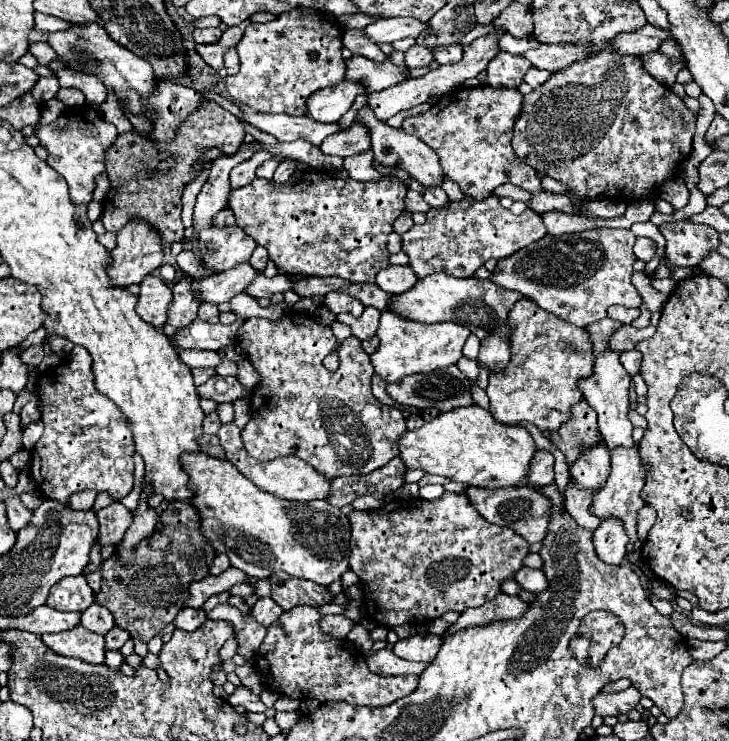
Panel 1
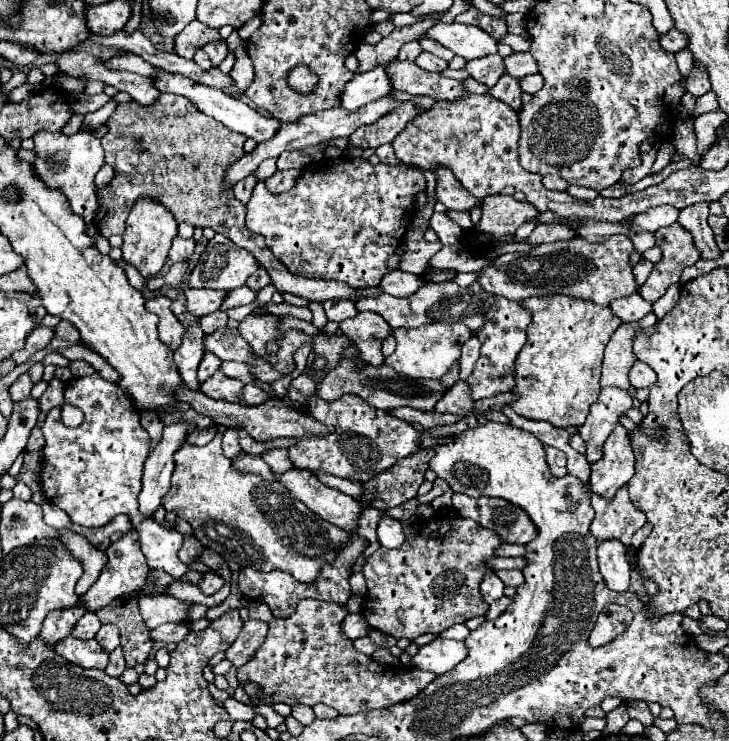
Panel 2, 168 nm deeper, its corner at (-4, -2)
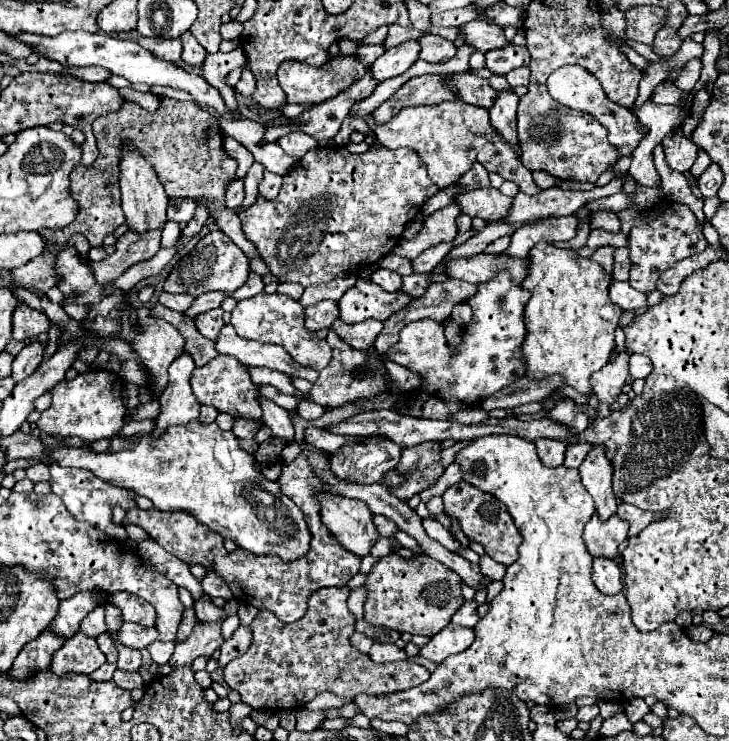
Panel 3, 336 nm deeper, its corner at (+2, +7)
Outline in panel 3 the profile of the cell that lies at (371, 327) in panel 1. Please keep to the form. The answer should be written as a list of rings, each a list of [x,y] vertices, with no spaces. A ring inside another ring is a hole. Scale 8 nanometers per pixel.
[[[340,319],[332,323],[330,327],[344,343],[348,343],[352,349],[366,351],[370,343],[374,343],[376,335],[382,331],[380,321],[362,321],[360,325],[344,325]]]

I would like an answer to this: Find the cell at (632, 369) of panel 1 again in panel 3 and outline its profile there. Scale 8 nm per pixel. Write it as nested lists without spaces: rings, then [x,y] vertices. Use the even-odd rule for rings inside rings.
[[[632,355],[630,357],[630,377],[632,379],[646,379],[652,371],[652,361],[646,355]]]

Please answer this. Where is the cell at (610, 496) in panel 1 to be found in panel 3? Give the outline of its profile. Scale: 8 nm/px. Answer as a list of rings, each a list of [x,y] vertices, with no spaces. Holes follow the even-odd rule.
[[[596,515],[584,529],[584,541],[588,553],[592,557],[604,557],[604,559],[618,559],[620,545],[628,537],[628,525],[618,517],[610,517],[606,523],[602,523]]]

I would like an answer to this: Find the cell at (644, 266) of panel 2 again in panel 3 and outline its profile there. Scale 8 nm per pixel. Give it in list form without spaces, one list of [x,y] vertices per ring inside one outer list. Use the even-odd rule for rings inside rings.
[[[622,247],[622,249],[616,249],[614,251],[614,271],[612,271],[612,277],[616,281],[628,281],[628,249]]]

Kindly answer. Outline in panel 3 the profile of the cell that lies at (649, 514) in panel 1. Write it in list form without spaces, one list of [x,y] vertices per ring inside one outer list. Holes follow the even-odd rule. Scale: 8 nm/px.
[[[620,503],[616,513],[630,525],[630,529],[628,529],[630,537],[632,537],[632,535],[638,535],[642,529],[646,529],[646,527],[656,519],[656,515],[652,515],[650,511],[642,511],[642,509],[632,507],[632,505],[628,505],[628,503]]]

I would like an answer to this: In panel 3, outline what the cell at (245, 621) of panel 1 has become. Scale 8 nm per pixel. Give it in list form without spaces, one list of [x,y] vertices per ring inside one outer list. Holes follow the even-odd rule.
[[[238,627],[238,631],[232,635],[232,639],[226,641],[226,643],[222,643],[222,647],[220,647],[220,657],[218,657],[218,665],[220,665],[220,667],[226,667],[232,659],[244,655],[244,653],[248,651],[250,637],[252,637],[250,627]]]

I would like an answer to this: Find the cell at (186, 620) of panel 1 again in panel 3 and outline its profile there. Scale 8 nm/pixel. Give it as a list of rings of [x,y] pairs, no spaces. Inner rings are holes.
[[[122,623],[116,639],[130,649],[144,649],[156,641],[156,627],[142,627],[138,623]]]

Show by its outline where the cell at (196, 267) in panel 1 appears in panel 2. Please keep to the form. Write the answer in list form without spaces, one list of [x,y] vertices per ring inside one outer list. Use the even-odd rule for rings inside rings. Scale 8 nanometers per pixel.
[[[176,236],[168,258],[172,262],[186,262],[192,258],[192,254],[194,254],[194,240],[182,240],[180,236]]]

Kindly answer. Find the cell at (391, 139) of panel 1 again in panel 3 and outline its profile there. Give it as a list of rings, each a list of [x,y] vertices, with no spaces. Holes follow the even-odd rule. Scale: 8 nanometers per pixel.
[[[492,187],[462,193],[460,197],[456,197],[456,203],[464,205],[466,215],[480,217],[484,221],[502,221],[512,209],[512,197],[506,197]]]

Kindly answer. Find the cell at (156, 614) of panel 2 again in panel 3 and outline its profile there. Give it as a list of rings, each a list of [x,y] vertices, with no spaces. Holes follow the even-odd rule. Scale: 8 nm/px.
[[[114,593],[110,595],[110,603],[120,609],[122,621],[134,621],[144,627],[154,627],[156,611],[146,601],[140,601],[140,597],[132,593]]]

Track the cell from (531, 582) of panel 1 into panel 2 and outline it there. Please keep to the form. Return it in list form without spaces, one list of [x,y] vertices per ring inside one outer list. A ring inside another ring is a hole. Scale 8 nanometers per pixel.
[[[500,570],[496,572],[498,578],[506,584],[506,586],[512,586],[512,588],[518,588],[524,584],[524,574],[520,570]]]

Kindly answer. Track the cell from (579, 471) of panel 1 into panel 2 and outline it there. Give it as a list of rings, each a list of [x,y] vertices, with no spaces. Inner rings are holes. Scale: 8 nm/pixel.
[[[604,388],[590,408],[590,414],[580,426],[580,436],[586,442],[586,458],[588,462],[596,462],[602,458],[602,446],[608,434],[618,424],[620,416],[626,414],[626,410],[632,408],[632,398],[626,390],[620,388]]]

